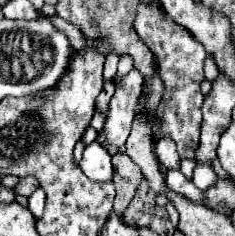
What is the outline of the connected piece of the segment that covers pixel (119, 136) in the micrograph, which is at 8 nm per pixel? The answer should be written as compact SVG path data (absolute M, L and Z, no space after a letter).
M136 68L116 82L116 92L110 100L108 118L102 130L108 144L124 146L132 128L134 108L142 94L142 82L144 82L144 76Z

